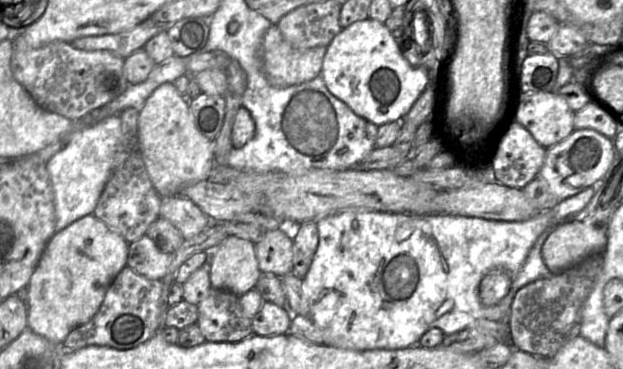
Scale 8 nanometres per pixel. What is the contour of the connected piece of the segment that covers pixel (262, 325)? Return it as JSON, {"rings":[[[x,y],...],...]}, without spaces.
{"rings":[[[264,301],[252,320],[253,333],[260,336],[273,336],[288,333],[292,320],[287,307],[280,307]]]}

